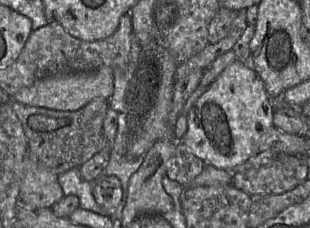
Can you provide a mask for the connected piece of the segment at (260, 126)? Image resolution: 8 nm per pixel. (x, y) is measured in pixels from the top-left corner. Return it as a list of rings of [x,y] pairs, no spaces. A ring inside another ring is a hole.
[[[236,59],[208,86],[189,110],[188,130],[182,142],[192,153],[203,160],[205,165],[212,165],[226,171],[236,171],[249,158],[260,153],[263,136],[274,127],[274,106],[264,82],[250,63]]]

